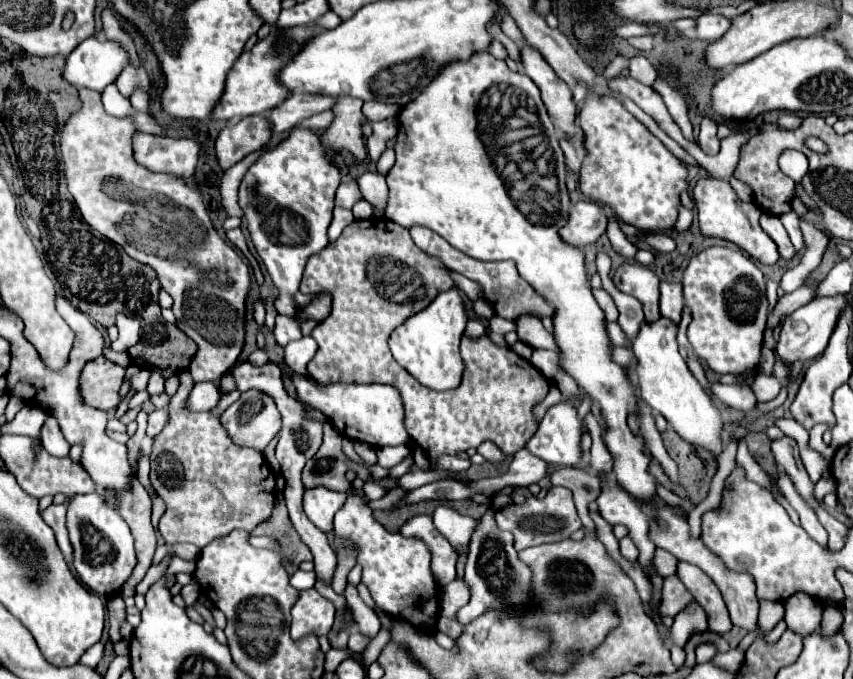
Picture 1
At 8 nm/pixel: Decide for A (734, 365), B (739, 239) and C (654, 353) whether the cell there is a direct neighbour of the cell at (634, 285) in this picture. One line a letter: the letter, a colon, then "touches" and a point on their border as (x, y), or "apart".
A: apart
B: apart
C: touches (652, 321)

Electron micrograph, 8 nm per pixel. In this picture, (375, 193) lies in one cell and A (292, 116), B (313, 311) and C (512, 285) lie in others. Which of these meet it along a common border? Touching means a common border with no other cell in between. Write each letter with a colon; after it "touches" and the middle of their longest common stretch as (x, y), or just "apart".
A: apart
B: apart
C: apart

